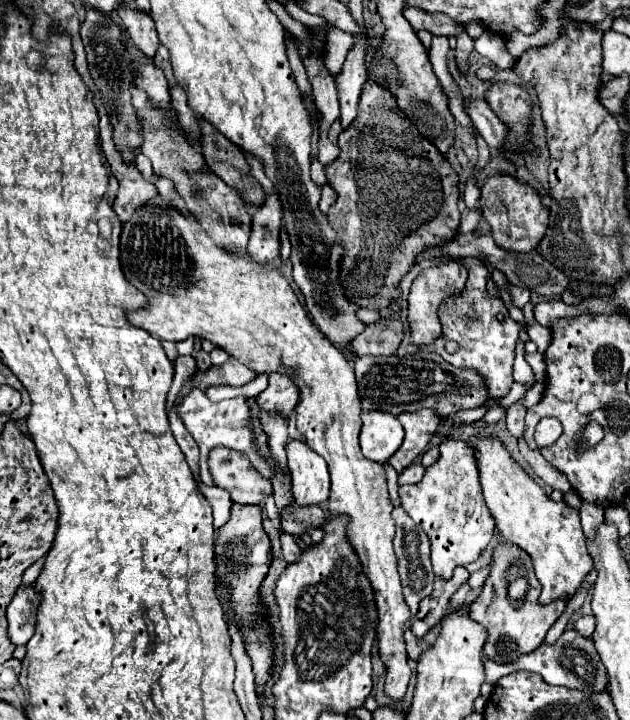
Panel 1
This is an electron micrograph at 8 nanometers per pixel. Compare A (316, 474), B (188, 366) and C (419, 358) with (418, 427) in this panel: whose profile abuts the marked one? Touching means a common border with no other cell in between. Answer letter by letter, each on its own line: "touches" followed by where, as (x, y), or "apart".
A: apart
B: apart
C: touches (420, 409)

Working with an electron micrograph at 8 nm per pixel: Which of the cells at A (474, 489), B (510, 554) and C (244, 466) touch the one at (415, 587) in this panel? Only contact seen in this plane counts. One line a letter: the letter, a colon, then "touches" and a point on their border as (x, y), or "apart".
A: touches (426, 535)
B: apart
C: apart

